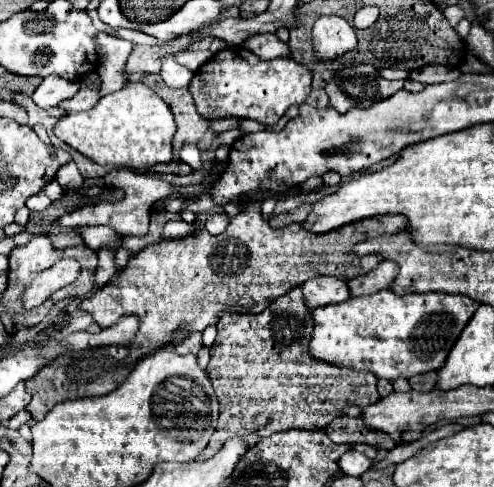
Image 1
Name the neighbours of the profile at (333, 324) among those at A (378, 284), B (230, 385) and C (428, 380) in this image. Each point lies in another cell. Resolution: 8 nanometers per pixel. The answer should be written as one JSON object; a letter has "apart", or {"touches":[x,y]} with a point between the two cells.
{"A":{"touches":[369,293]},"B":{"touches":[331,363]},"C":{"touches":[423,373]}}

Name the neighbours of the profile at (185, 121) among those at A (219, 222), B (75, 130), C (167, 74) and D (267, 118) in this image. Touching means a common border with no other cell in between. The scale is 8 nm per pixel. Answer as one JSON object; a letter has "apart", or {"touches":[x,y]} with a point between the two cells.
{"A":"apart","B":{"touches":[172,115]},"C":{"touches":[171,87]},"D":{"touches":[195,105]}}

